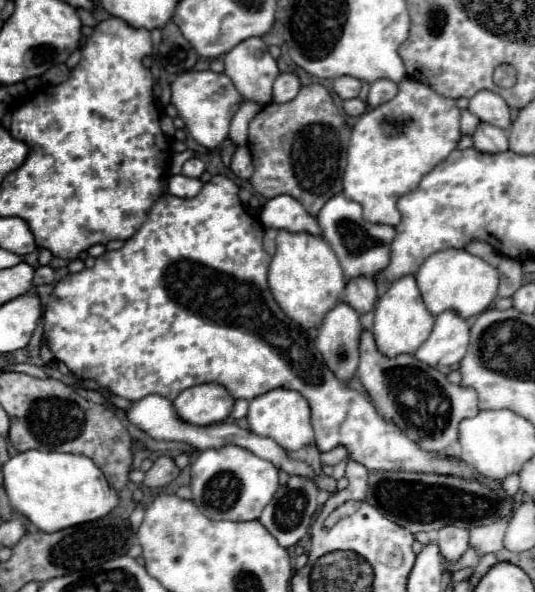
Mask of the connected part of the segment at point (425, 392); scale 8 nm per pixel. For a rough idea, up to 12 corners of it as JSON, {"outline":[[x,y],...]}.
{"outline":[[360,335],[358,377],[376,409],[444,451],[478,413],[474,389]]}

